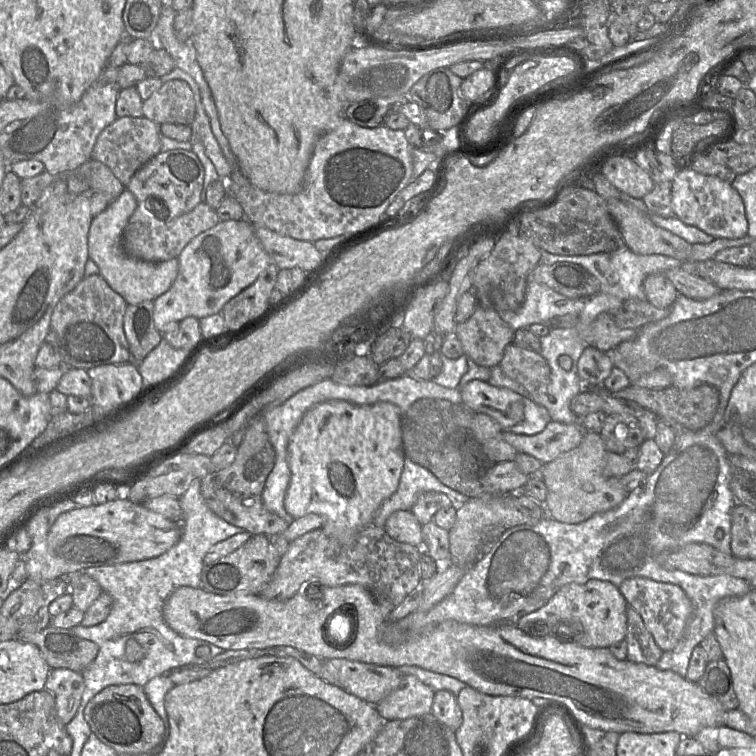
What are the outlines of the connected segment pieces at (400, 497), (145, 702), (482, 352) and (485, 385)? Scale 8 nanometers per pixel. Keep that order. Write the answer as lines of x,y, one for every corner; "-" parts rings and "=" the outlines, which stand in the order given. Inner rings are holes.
405,457
403,472
396,492
382,502
371,524
384,529
384,525
392,513
410,511
419,495
427,491
445,494
456,510
469,501
467,496
444,485
428,469
=
121,684
106,687
88,702
84,717
98,739
113,748
118,755
154,753
164,740
163,720
140,685
=
477,307
474,314
464,323
459,323
455,335
460,341
463,355
477,365
494,368
500,364
505,348
512,344
515,331
497,314
493,308
=
474,380
460,390
463,403
474,413
482,413
497,421
508,432
521,435
542,433
552,421
548,411
541,405
517,394
516,392
490,385
488,382

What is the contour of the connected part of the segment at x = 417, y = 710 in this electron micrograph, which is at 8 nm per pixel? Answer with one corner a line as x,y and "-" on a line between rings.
405,676
401,684
374,705
384,721
405,720
432,711
435,691
416,676

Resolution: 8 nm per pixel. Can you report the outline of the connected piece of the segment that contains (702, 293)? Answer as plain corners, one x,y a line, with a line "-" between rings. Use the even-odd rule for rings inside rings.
682,268
670,269
664,274
674,284
679,294
684,294
691,299
709,299
721,291
709,280
690,274

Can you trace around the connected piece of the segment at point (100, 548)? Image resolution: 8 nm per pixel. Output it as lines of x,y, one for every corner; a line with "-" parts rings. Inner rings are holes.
116,499
104,504
76,507
58,516
47,537
47,551
34,554
32,546
25,553
27,577
51,580
64,574
94,566
145,560
159,556
181,538
179,523
130,499

